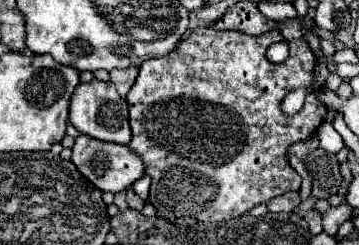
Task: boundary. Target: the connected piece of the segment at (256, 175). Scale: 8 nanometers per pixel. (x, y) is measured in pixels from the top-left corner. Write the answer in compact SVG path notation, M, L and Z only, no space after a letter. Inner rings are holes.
M200 27L200 29L194 29L182 43L176 51L168 53L166 57L158 57L158 59L150 59L150 61L144 61L142 67L140 67L140 75L134 83L134 87L130 89L126 101L128 101L128 107L130 107L130 127L132 127L132 141L130 141L130 151L134 151L138 157L142 157L144 161L144 167L152 179L152 187L150 187L150 203L156 207L158 211L158 217L164 217L166 221L170 223L176 223L176 225L194 225L198 221L226 221L226 219L232 219L232 217L240 217L244 213L248 213L254 205L260 205L260 203L268 203L270 199L282 195L282 193L288 193L288 191L298 191L300 189L300 175L290 167L288 163L288 157L286 157L286 151L292 143L298 143L298 141L304 141L308 139L312 133L316 133L316 129L320 127L320 123L324 121L326 117L326 105L318 99L318 95L314 93L312 89L312 83L314 83L314 67L316 67L316 57L314 53L310 51L308 43L302 41L302 39L292 39L288 41L288 49L290 49L290 55L284 63L280 65L274 65L266 59L266 49L272 45L272 43L278 43L278 41L284 41L284 37L280 35L278 29L270 31L270 33L264 33L260 37L254 37L254 35L248 35L248 33L242 33L242 31L218 31L218 29L212 29L212 27ZM296 89L310 89L310 93L306 95L306 103L304 107L294 113L294 115L284 115L280 105L284 101L284 97L290 93L290 91L296 91Z

